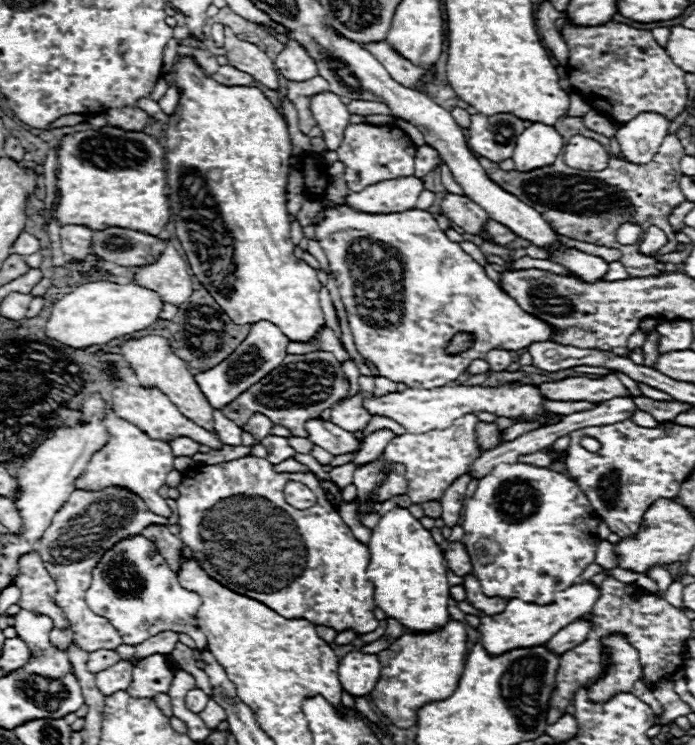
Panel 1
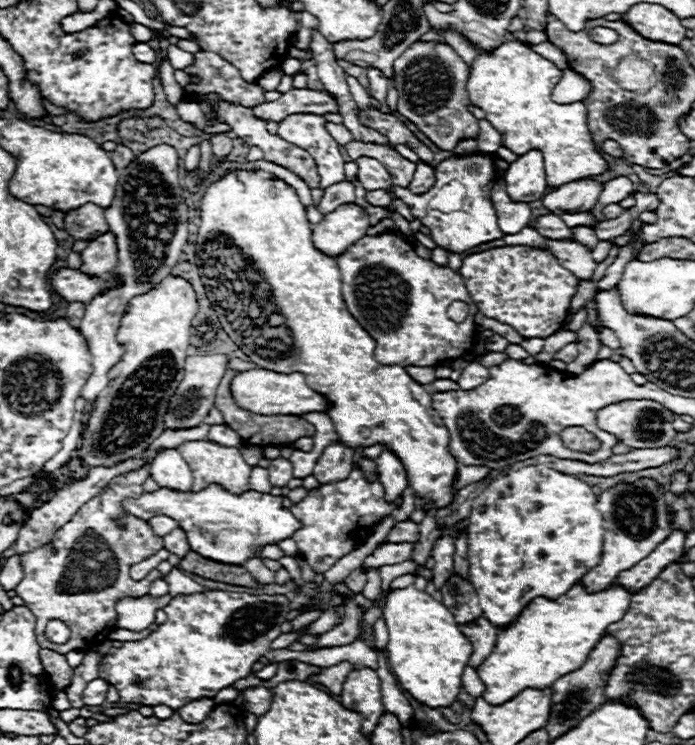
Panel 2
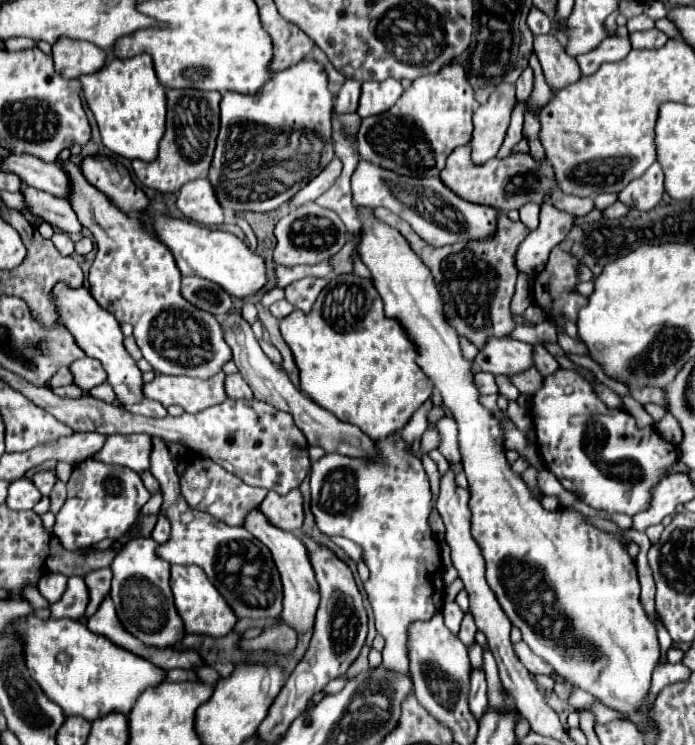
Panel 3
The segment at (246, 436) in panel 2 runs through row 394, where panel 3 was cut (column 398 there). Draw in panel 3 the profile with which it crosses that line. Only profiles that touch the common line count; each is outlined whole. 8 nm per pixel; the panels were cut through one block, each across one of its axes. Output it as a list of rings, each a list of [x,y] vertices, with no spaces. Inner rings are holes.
[[[376,208],[376,218],[386,222],[388,226],[398,228],[398,232],[408,240],[412,250],[422,258],[422,262],[434,274],[438,290],[442,294],[444,310],[452,326],[458,330],[460,336],[470,338],[476,346],[482,346],[486,338],[508,336],[516,326],[510,316],[510,300],[514,296],[514,284],[518,270],[514,270],[514,250],[518,242],[528,236],[528,226],[522,222],[510,220],[504,212],[498,214],[496,232],[484,240],[470,240],[470,242],[456,242],[448,246],[430,246],[426,244],[408,222],[400,216],[392,214],[386,208]]]

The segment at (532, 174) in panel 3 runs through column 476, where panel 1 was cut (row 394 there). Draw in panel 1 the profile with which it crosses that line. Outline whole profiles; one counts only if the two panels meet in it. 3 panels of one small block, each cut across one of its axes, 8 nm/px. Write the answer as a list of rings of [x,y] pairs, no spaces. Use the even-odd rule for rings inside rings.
[[[144,336],[138,340],[128,340],[120,346],[120,354],[132,366],[132,370],[134,370],[134,374],[142,386],[158,386],[162,390],[162,394],[166,394],[170,398],[170,402],[174,402],[174,406],[178,406],[178,410],[186,418],[190,418],[198,426],[204,426],[210,432],[214,430],[214,418],[212,418],[214,408],[206,402],[206,396],[198,388],[194,374],[188,370],[186,362],[172,352],[166,338]]]

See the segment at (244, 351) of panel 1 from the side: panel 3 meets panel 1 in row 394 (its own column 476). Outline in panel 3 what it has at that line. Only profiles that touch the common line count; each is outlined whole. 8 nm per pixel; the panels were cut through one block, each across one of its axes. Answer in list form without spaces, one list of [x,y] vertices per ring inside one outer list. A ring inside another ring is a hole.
[[[360,160],[356,172],[352,174],[352,198],[358,206],[388,208],[390,212],[410,222],[418,236],[434,246],[446,246],[470,238],[486,238],[486,234],[494,232],[494,222],[498,216],[498,210],[490,206],[474,206],[472,202],[462,202],[462,198],[458,198],[452,190],[446,190],[438,178],[400,176],[368,160]]]

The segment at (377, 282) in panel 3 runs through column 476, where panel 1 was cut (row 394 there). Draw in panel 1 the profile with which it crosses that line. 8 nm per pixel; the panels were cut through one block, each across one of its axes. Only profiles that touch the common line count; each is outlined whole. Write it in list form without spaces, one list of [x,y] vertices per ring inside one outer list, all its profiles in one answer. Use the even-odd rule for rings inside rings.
[[[502,384],[494,388],[484,388],[484,386],[444,386],[444,388],[408,388],[402,394],[386,394],[380,398],[366,396],[364,406],[370,414],[384,414],[392,418],[394,422],[402,424],[408,432],[412,434],[424,434],[430,430],[442,430],[446,426],[452,426],[454,420],[462,418],[462,414],[478,414],[478,412],[490,412],[494,416],[504,416],[504,418],[524,418],[526,422],[538,420],[538,418],[548,418],[544,426],[550,426],[550,422],[562,420],[562,416],[546,412],[544,404],[546,398],[542,398],[538,386],[534,384]]]

